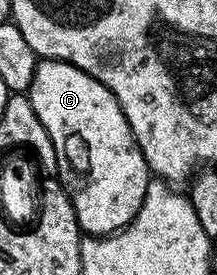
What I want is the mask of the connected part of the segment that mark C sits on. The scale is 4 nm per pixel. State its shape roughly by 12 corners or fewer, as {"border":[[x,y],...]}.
{"border":[[44,58],[28,97],[79,231],[140,212],[152,175],[116,96]]}

